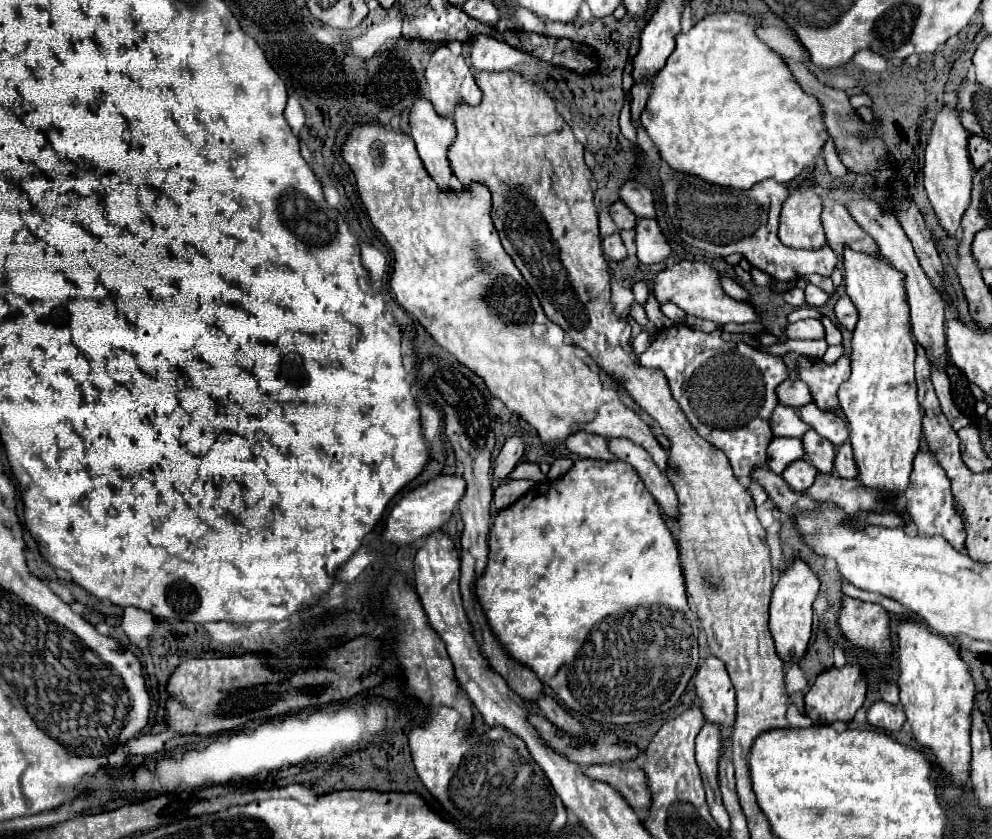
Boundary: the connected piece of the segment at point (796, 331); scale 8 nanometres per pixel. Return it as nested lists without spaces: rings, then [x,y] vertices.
[[[804,319],[798,323],[790,323],[788,337],[790,339],[822,339],[824,327],[820,319]]]

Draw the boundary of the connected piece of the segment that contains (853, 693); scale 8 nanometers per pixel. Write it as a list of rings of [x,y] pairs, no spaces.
[[[846,663],[844,667],[830,667],[822,671],[810,691],[806,693],[806,715],[816,719],[816,723],[834,723],[834,721],[852,721],[854,713],[866,701],[868,683],[862,679],[862,671],[858,663]]]

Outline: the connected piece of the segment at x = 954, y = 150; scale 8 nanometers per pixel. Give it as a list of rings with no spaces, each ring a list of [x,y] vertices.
[[[944,105],[934,119],[934,127],[924,149],[924,187],[928,191],[928,199],[936,211],[940,225],[956,235],[960,227],[960,219],[970,205],[970,189],[972,189],[972,163],[968,155],[968,137],[970,133],[960,123],[960,113],[956,105]]]

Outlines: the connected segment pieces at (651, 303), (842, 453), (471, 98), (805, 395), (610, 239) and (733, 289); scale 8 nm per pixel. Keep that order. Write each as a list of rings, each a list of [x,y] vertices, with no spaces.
[[[650,281],[648,284],[649,287],[649,297],[644,305],[645,312],[647,314],[648,319],[656,326],[658,330],[666,329],[670,327],[670,325],[674,325],[672,321],[670,321],[661,311],[660,304],[656,300],[653,295],[653,282]]]
[[[848,441],[836,447],[834,469],[844,479],[856,479],[856,463],[852,461],[852,447],[850,447]]]
[[[448,47],[434,51],[426,67],[426,81],[428,99],[440,117],[452,117],[460,101],[466,105],[478,105],[482,101],[482,91],[474,81],[474,73],[464,63],[464,57],[452,55]]]
[[[786,379],[776,387],[776,397],[782,403],[810,403],[812,395],[808,391],[808,387],[802,381],[792,381]]]
[[[614,231],[612,235],[606,235],[604,241],[602,241],[602,249],[604,249],[604,255],[608,259],[614,259],[614,261],[622,261],[626,257],[626,247],[620,239],[620,233]]]
[[[722,277],[720,283],[722,283],[722,289],[724,289],[730,297],[736,297],[736,299],[740,299],[740,301],[750,301],[748,291],[746,291],[738,281],[734,281],[734,279],[730,279],[730,277]]]

